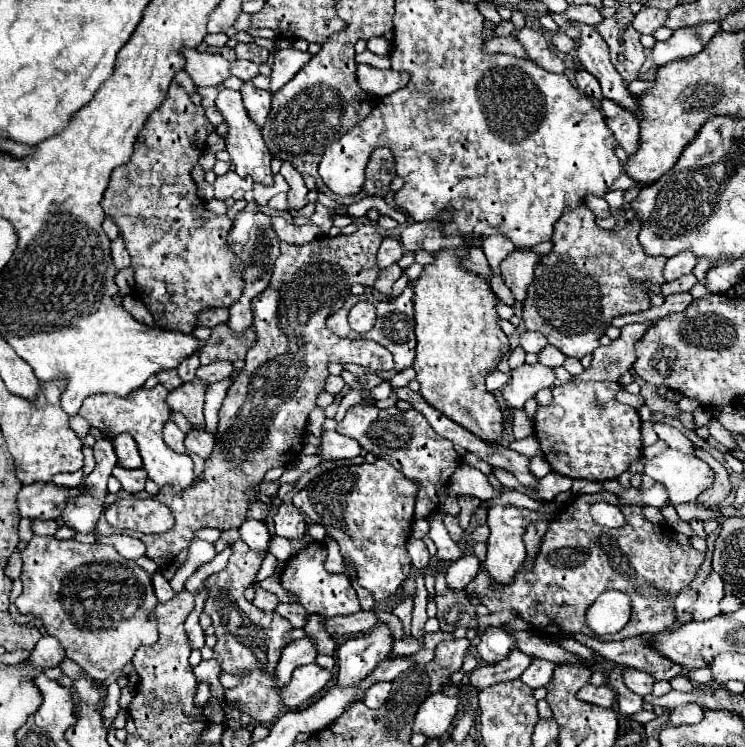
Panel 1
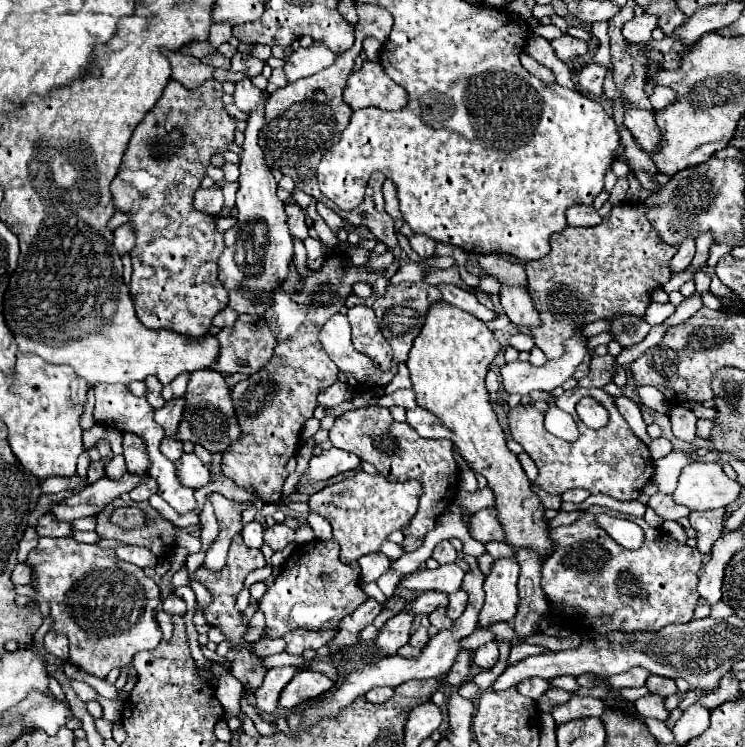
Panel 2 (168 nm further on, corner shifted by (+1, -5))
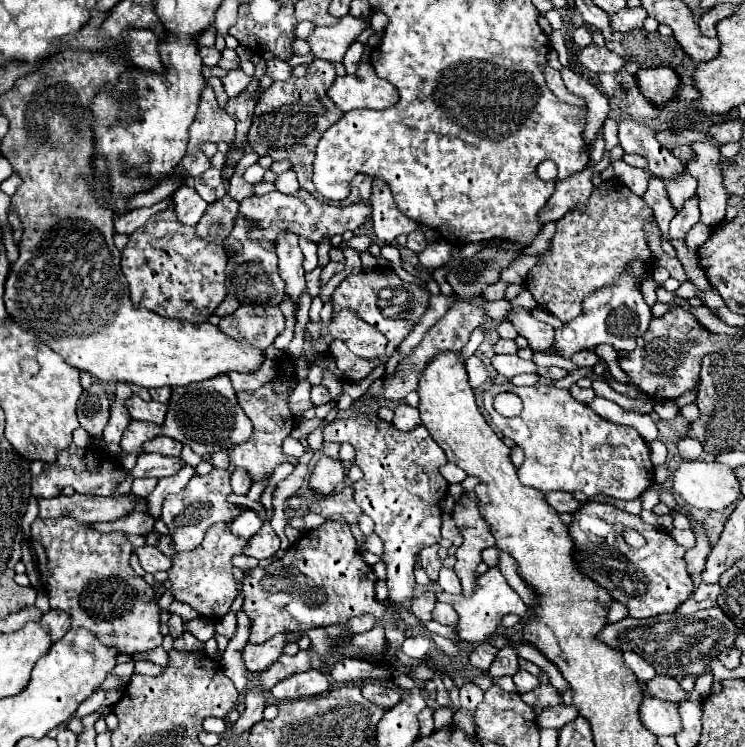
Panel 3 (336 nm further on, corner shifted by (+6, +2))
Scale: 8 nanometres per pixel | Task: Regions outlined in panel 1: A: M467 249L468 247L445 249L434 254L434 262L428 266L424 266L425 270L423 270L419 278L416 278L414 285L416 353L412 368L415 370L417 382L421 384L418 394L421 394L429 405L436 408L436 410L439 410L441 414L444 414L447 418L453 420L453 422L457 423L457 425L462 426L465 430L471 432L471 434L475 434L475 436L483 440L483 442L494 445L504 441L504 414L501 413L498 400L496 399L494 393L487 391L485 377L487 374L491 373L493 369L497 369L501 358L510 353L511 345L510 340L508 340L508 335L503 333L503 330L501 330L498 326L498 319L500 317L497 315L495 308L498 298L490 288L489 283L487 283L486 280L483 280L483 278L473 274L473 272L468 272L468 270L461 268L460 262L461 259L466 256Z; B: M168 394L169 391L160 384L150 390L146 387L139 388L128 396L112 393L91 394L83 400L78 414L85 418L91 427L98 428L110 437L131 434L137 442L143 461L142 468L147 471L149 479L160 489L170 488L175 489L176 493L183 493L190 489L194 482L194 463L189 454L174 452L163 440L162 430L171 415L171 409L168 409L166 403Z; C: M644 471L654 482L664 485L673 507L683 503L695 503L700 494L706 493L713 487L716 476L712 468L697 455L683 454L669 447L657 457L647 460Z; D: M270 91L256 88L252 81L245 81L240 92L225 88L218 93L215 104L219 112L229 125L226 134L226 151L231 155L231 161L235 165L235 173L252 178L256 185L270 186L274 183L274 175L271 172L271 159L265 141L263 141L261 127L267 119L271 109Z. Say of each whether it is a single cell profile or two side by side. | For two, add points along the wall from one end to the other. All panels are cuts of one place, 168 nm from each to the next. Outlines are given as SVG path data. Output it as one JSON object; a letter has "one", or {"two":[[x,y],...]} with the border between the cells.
{"A":"one","B":"one","C":"one","D":{"two":[[240,90],[242,104],[246,112],[260,127]]}}

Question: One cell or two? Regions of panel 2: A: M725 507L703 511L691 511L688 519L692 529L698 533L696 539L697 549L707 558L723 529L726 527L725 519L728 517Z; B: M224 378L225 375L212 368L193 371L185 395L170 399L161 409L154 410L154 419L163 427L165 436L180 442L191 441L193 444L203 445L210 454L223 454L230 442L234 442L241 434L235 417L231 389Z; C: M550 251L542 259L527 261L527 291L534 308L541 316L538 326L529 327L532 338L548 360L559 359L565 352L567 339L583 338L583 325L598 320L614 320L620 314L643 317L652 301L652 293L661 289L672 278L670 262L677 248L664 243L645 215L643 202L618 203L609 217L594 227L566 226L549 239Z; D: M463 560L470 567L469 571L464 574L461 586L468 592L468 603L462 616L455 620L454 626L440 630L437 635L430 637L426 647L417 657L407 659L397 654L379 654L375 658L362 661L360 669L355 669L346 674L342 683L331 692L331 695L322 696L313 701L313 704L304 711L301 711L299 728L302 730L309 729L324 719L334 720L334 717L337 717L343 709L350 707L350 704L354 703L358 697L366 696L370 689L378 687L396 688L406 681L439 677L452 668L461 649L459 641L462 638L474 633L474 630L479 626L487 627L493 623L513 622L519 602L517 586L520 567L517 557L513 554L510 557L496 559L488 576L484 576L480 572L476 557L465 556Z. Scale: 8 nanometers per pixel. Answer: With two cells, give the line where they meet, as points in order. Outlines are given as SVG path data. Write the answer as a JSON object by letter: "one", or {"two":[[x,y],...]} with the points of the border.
{"A":"one","B":{"two":[[183,395],[185,400],[184,412],[173,437]]},"C":"one","D":{"two":[[485,576],[482,583],[484,599],[478,614],[478,626]]}}

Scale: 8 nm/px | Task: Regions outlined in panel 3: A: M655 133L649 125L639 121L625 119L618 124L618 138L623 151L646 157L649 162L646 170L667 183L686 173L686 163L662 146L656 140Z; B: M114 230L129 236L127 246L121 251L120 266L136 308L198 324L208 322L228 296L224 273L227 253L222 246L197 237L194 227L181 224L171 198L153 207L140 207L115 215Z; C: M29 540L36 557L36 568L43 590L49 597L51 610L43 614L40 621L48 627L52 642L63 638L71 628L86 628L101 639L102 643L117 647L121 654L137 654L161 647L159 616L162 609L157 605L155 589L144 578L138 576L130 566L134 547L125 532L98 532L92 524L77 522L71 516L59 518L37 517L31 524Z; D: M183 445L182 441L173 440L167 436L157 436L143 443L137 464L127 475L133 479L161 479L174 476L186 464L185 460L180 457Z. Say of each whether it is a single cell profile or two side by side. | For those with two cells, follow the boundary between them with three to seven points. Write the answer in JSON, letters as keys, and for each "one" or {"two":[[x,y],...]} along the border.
{"A":"one","B":{"two":[[171,202],[164,210],[158,211],[129,236]]},"C":{"two":[[51,609],[65,611],[69,615],[71,627]]},"D":{"two":[[142,453],[156,452],[179,457]]}}

